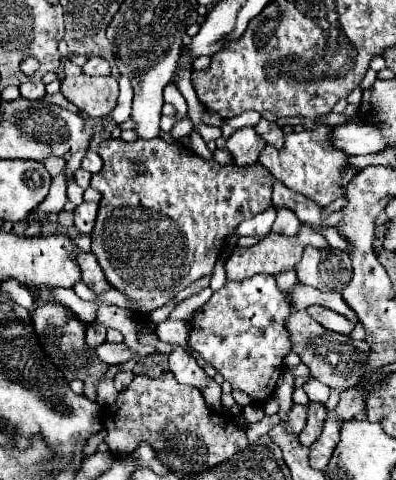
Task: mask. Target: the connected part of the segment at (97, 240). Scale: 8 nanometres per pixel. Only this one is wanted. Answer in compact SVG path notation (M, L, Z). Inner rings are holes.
M161 137L151 141L137 139L133 143L107 139L99 145L97 153L103 159L103 169L93 175L91 187L95 187L103 199L99 203L97 223L91 233L91 251L95 253L109 285L125 293L133 301L135 313L145 319L149 319L151 311L169 303L181 289L205 275L211 275L225 239L237 229L237 225L273 205L273 175L261 163L249 167L223 167L201 159L199 155L183 149L179 143L165 143ZM137 159L145 163L145 173L133 171Z

